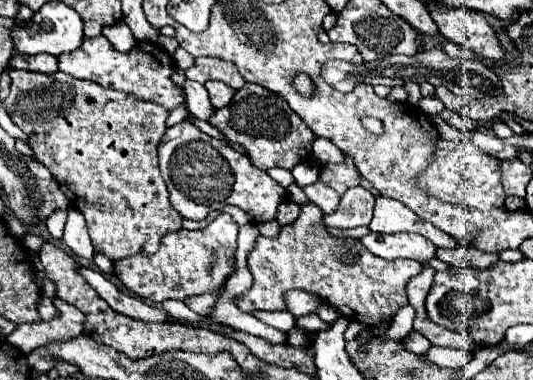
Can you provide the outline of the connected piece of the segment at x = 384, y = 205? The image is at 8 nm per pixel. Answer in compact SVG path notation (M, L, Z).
M380 195L376 199L376 217L368 225L372 231L378 233L398 233L398 231L416 231L430 239L436 247L456 247L456 239L448 233L440 231L432 223L420 219L412 209L404 203Z

